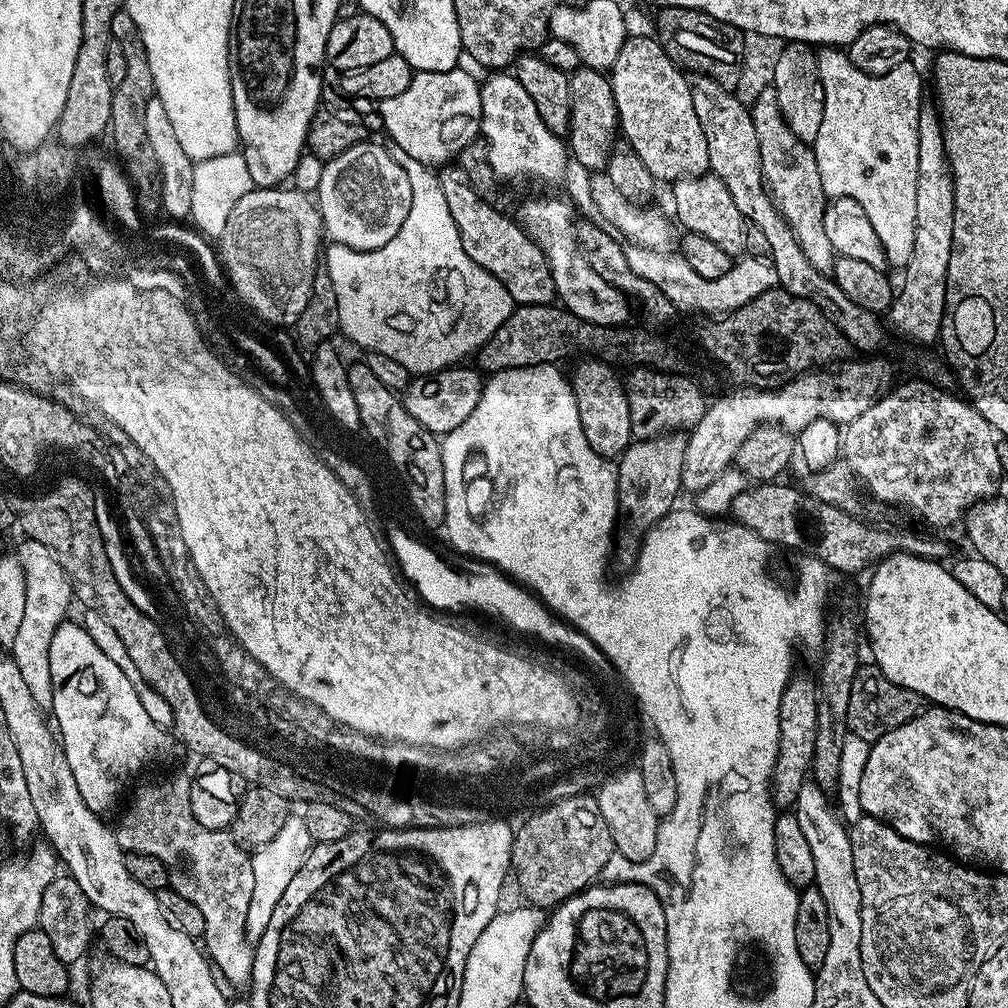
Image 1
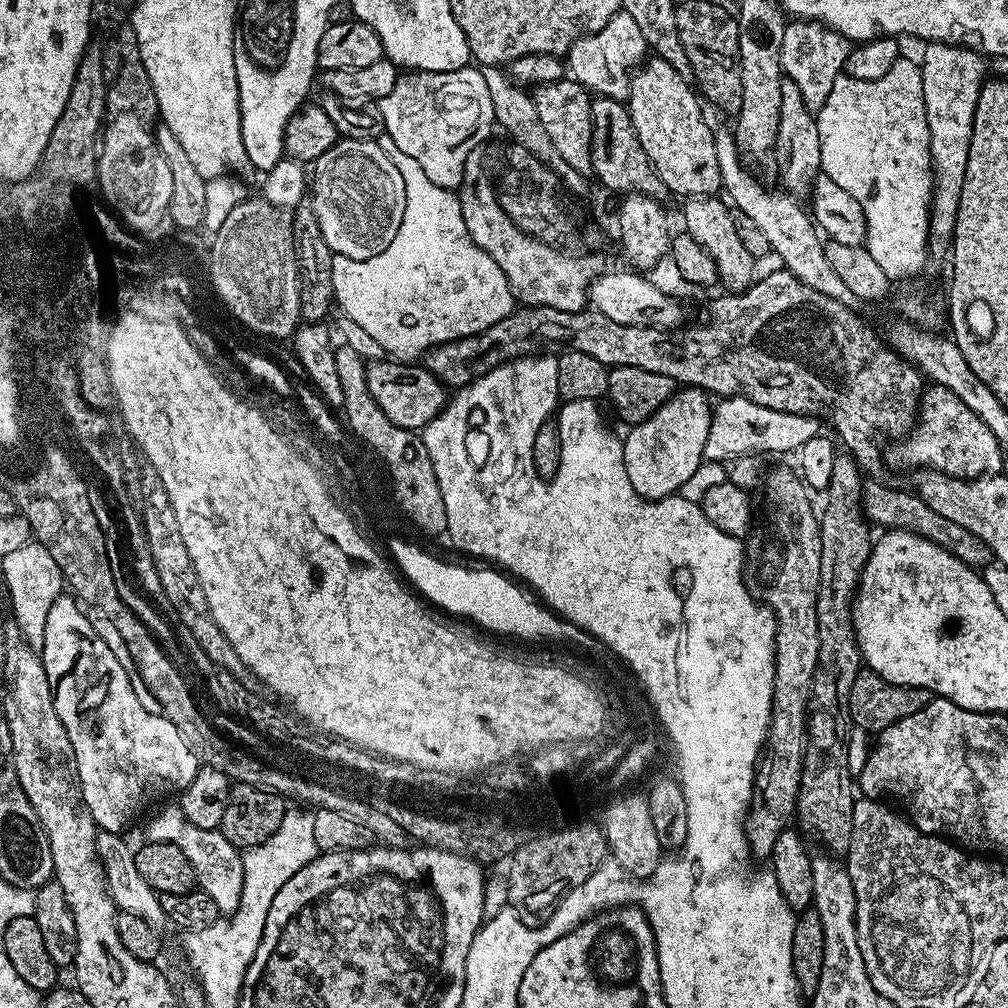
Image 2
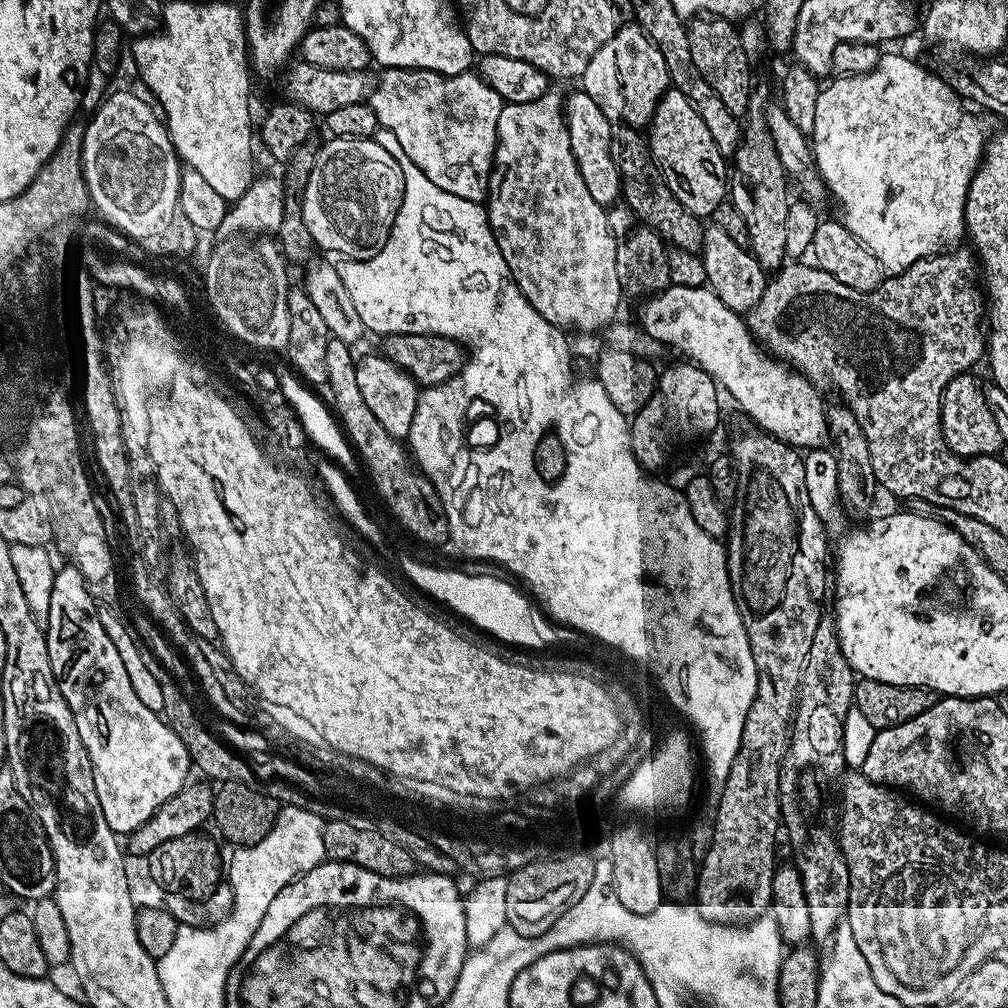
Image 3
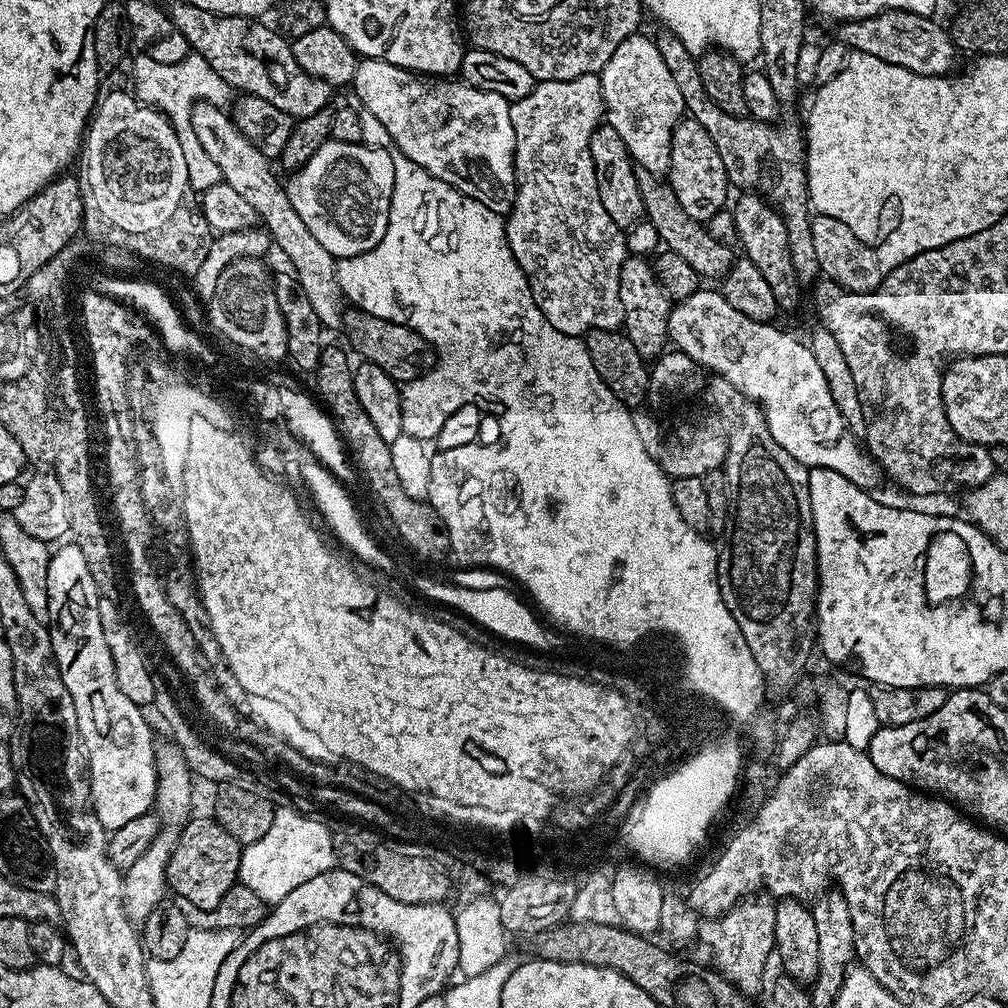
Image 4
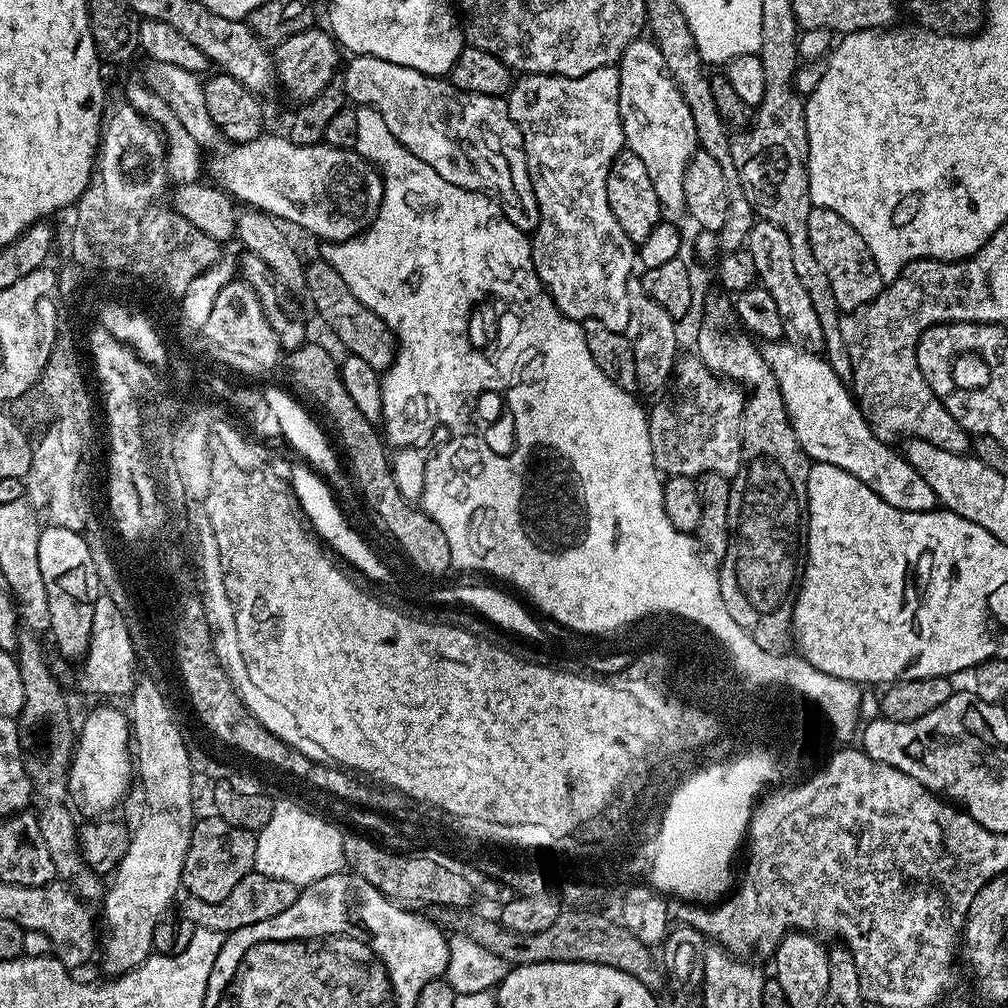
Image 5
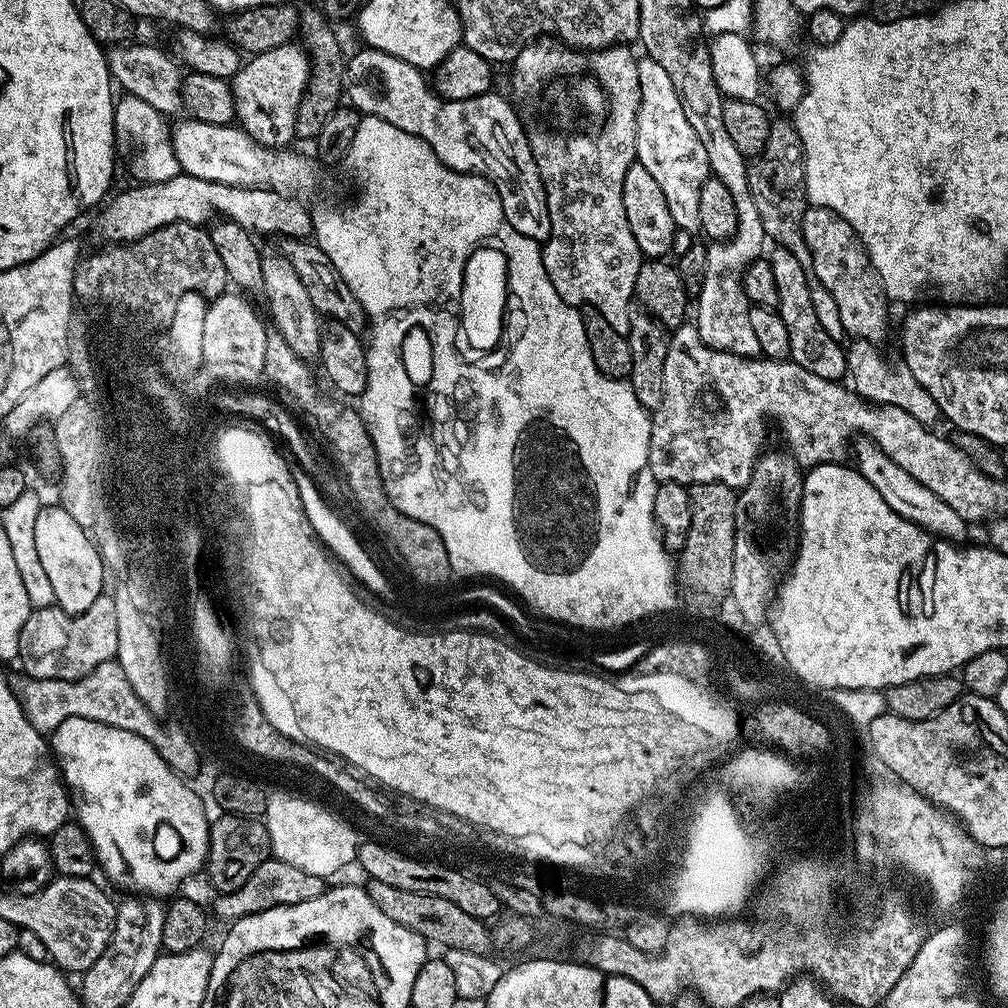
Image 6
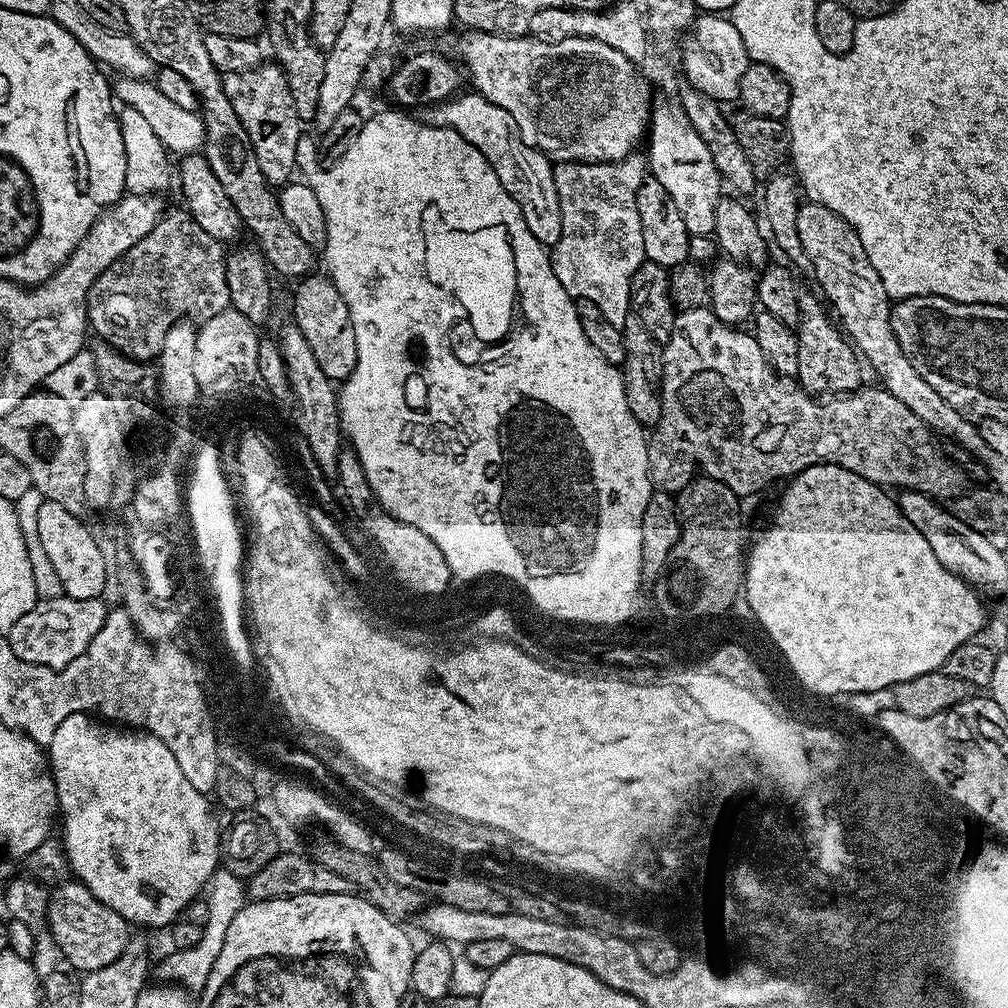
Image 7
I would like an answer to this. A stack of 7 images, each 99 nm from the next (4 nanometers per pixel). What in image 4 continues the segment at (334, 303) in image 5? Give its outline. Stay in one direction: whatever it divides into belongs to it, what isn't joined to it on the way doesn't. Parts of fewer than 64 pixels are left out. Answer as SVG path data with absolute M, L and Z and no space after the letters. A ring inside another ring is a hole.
M352 306L344 313L341 324L351 346L366 360L369 365L380 366L390 374L390 378L397 382L417 380L430 364L430 349L414 330L402 326L398 322L371 316L361 308Z

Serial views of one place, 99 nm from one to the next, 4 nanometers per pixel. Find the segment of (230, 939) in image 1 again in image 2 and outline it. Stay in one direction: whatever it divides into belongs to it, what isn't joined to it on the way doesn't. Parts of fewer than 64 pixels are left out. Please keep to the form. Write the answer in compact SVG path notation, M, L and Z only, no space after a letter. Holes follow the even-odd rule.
M179 806L164 808L148 824L149 844L173 844L186 854L192 867L192 874L199 891L205 892L216 904L217 913L231 914L240 905L240 895L244 885L244 858L241 849L231 844L219 830L202 830L186 818Z

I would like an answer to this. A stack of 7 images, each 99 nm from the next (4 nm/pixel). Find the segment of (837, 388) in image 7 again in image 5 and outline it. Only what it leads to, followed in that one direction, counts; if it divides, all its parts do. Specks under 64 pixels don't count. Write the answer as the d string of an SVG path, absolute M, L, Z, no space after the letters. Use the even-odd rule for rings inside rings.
M757 219L748 235L746 251L754 258L757 281L763 288L770 290L774 303L778 306L780 317L782 317L784 340L803 352L823 353L822 322L818 322L818 313L810 302L810 294L806 294L806 289L802 287L802 282L794 271L790 238L786 238L786 233L778 230L774 222Z

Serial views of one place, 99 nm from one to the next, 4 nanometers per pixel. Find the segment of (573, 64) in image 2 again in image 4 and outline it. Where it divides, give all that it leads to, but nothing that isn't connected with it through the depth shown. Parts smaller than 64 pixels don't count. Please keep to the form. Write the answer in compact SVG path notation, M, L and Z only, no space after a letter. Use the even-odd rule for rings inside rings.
M643 34L626 38L626 42L610 54L610 62L606 62L598 75L607 124L618 130L618 138L626 142L629 154L639 167L663 177L670 166L672 132L686 109L670 66L666 66L662 54L658 54L655 39Z

